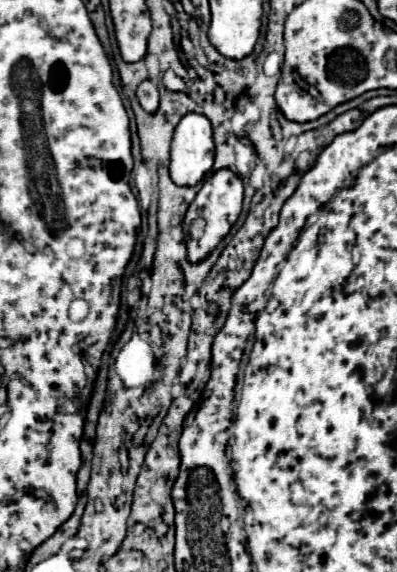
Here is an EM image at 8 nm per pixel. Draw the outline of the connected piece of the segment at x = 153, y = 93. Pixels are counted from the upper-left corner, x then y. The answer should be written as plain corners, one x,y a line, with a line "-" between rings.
151,80
141,82
139,88
137,88
137,98
139,98
139,104
141,104
147,112
157,110
157,106
159,106
159,90
157,90
155,82
151,82

